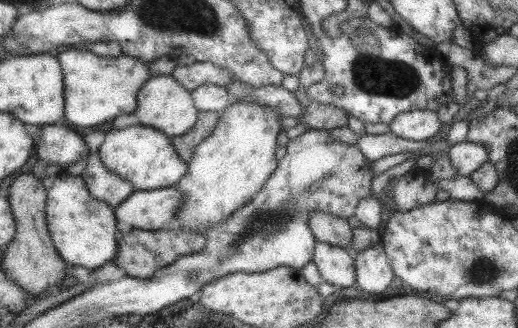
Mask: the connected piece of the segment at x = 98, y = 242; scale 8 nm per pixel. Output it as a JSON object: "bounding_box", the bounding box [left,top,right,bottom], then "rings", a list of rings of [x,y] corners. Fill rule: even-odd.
{"bounding_box":[45,175,118,269],"rings":[[[62,175],[45,183],[45,218],[52,244],[64,262],[86,269],[102,267],[118,251],[116,223],[112,209],[104,201],[93,199],[84,180],[78,176]]]}

